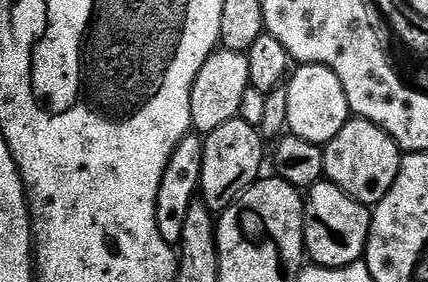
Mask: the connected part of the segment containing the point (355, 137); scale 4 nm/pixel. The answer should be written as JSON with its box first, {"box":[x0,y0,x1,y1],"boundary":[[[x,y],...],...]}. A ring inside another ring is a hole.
{"box":[324,118,401,206],"boundary":[[[351,118],[335,134],[335,138],[324,145],[325,175],[328,183],[339,186],[351,198],[366,206],[375,206],[391,190],[401,169],[401,148],[375,122]]]}

